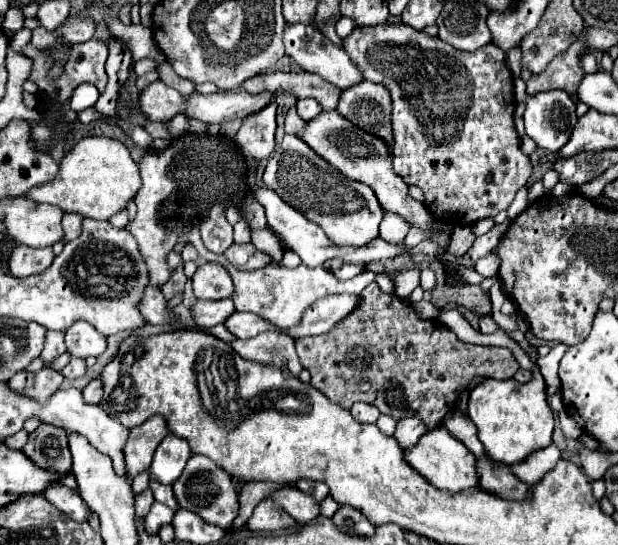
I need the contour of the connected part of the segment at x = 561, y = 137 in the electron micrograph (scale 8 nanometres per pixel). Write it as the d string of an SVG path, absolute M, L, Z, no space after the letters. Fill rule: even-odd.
M518 78L514 82L514 96L516 96L518 104L524 104L526 134L538 144L538 148L558 152L558 148L562 148L568 142L572 128L578 120L576 118L576 104L572 102L572 96L566 90L548 90L548 92L538 92L538 94L530 96L526 92L526 84L522 82L522 78Z

